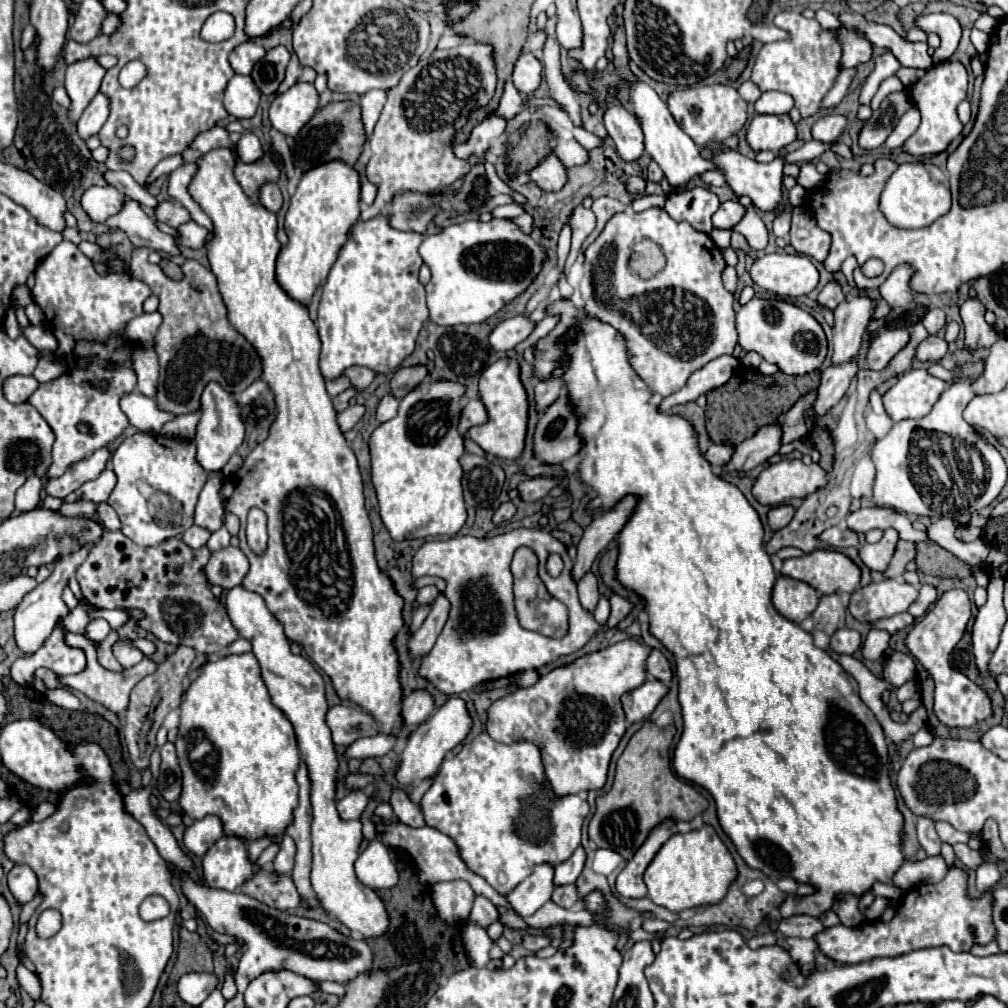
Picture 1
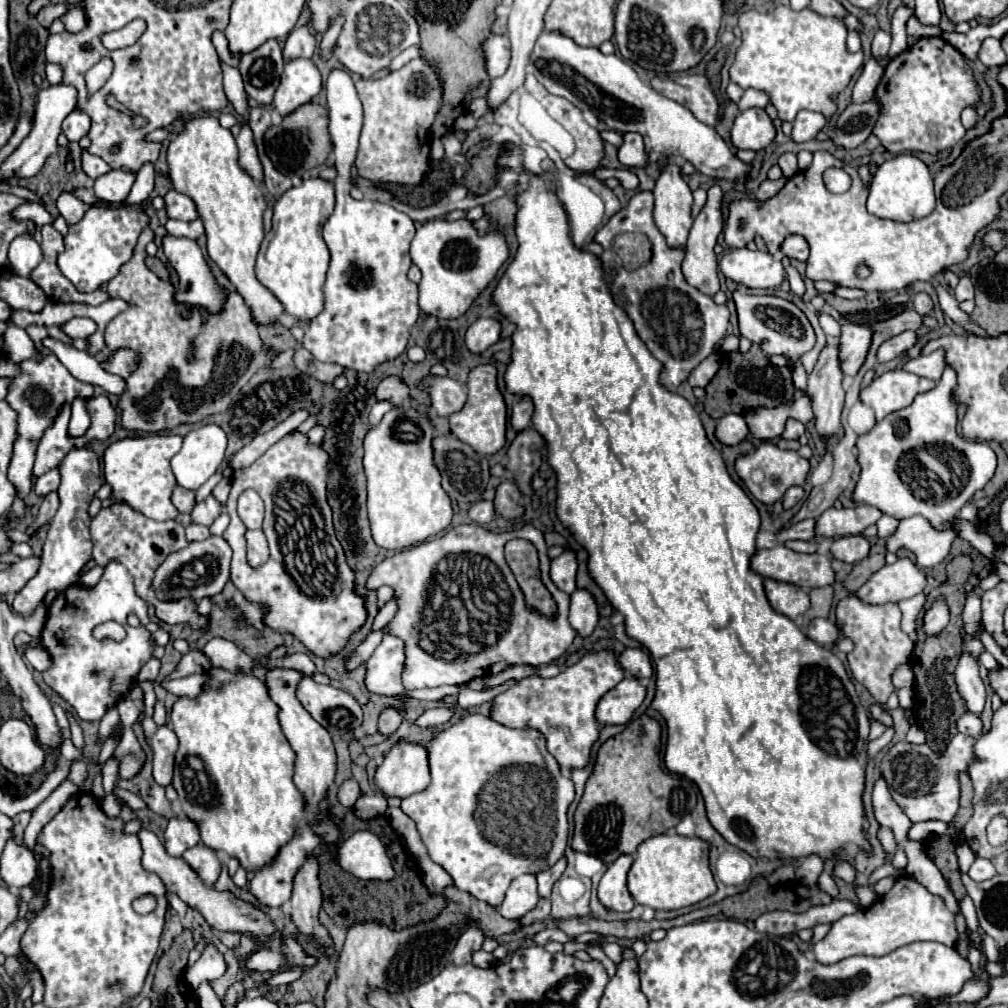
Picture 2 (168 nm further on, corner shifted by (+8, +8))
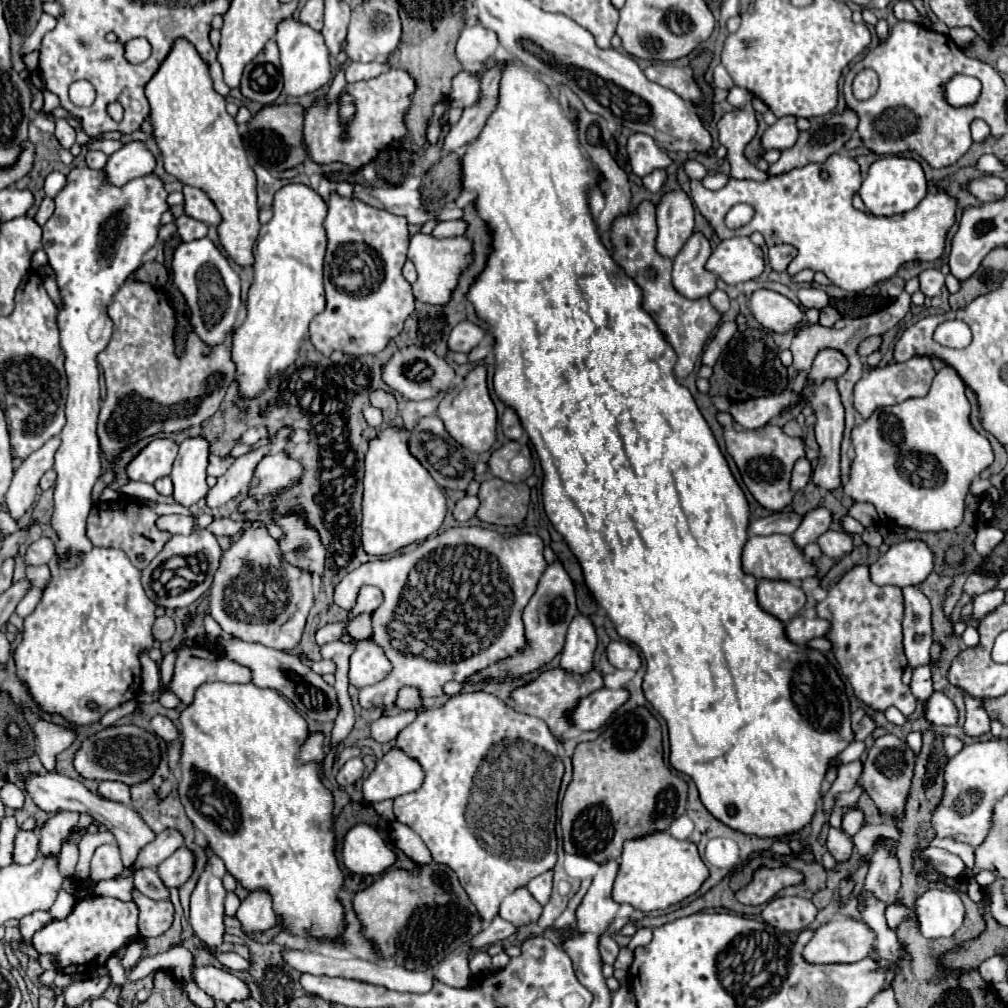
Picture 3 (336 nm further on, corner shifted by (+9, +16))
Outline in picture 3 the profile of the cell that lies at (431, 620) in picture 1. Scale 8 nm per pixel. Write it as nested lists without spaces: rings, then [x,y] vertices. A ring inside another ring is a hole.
[[[360,640],[350,656],[348,680],[356,688],[364,688],[380,682],[390,672],[390,662],[372,640]]]

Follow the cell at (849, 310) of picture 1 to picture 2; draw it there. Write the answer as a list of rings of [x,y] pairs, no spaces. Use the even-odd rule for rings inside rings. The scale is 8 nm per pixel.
[[[827,344],[809,376],[807,394],[813,398],[815,426],[823,438],[841,436],[843,372],[839,368],[839,344]]]

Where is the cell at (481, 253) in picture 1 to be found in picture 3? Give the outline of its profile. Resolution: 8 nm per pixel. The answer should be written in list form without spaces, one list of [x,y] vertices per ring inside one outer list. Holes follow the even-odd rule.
[[[418,232],[410,240],[410,250],[408,250],[408,260],[416,266],[416,272],[418,272],[418,280],[412,284],[412,292],[416,300],[438,304],[438,306],[446,304],[450,300],[452,290],[456,288],[460,270],[470,262],[470,252],[472,252],[472,242],[464,236],[436,240],[430,234]]]

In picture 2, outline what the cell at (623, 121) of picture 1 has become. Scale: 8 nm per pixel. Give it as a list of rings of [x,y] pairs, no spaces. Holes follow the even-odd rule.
[[[625,132],[623,144],[619,146],[619,162],[627,168],[639,168],[647,164],[647,154],[643,150],[643,136],[637,132]]]

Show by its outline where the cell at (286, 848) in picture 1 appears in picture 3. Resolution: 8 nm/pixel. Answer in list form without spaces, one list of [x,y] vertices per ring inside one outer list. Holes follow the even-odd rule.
[[[254,890],[240,904],[236,918],[246,934],[260,934],[276,924],[276,914],[272,910],[272,898],[264,890]]]

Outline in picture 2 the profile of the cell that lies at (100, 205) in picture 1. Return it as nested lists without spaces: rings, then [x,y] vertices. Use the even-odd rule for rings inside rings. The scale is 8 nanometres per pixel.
[[[111,170],[109,174],[103,174],[95,180],[95,196],[103,202],[123,202],[133,186],[135,174],[125,170]]]

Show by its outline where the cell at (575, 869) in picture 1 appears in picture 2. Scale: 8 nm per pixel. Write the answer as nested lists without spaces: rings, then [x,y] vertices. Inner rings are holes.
[[[563,856],[561,860],[557,860],[551,868],[547,868],[545,872],[537,874],[537,882],[539,882],[539,896],[549,896],[553,884],[559,880],[559,876],[565,872],[567,868],[567,858]]]

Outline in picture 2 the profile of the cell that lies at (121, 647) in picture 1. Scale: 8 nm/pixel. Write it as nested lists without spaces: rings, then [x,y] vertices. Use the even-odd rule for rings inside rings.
[[[117,562],[107,564],[95,588],[85,588],[81,584],[69,586],[67,590],[59,592],[59,596],[49,606],[47,622],[41,632],[43,644],[53,656],[53,666],[43,672],[45,682],[73,706],[79,718],[101,720],[107,708],[115,706],[123,698],[123,694],[135,682],[139,668],[151,658],[153,646],[151,632],[145,628],[147,622],[147,604],[135,594],[133,578],[125,566]],[[129,614],[137,614],[141,618],[139,628],[131,628],[127,624]],[[109,620],[119,622],[127,630],[123,642],[101,642],[93,636],[93,628]]]

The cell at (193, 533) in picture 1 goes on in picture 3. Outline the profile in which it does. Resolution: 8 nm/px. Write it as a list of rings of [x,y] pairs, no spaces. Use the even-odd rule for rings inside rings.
[[[272,442],[266,444],[266,446],[260,446],[260,448],[254,448],[252,452],[236,458],[230,468],[218,478],[216,486],[210,488],[208,496],[206,496],[206,502],[210,508],[216,508],[216,506],[222,506],[224,502],[228,502],[230,498],[234,498],[236,494],[240,494],[252,480],[254,476],[254,468],[258,466],[258,462],[262,460],[262,456],[268,456],[272,452]]]

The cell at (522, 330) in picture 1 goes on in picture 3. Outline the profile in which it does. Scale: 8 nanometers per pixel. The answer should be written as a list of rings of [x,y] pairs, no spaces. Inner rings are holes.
[[[464,320],[452,328],[452,332],[446,340],[446,348],[448,348],[448,352],[466,352],[468,354],[474,346],[478,346],[478,342],[482,338],[484,338],[484,330],[472,322]]]

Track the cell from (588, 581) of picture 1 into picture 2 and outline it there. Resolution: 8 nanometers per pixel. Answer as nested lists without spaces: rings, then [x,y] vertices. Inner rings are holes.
[[[577,588],[571,594],[571,612],[569,612],[569,622],[577,630],[579,636],[589,636],[593,628],[597,626],[597,604],[591,592]]]

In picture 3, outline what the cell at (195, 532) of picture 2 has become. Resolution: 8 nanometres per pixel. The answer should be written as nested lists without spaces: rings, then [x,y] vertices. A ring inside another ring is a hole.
[[[158,516],[156,520],[158,530],[166,530],[170,534],[190,534],[196,528],[194,518],[188,516]]]

